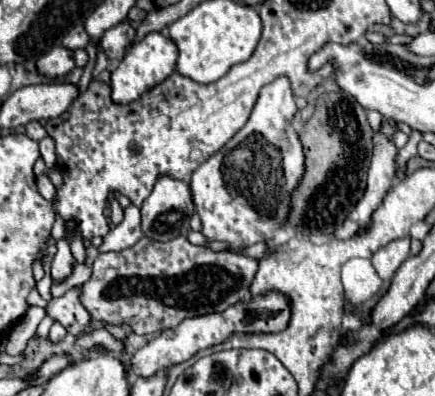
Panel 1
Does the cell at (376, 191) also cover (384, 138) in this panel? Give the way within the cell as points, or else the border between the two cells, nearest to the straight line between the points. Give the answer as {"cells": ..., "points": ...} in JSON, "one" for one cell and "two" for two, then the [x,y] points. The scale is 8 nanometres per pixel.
{"cells":"one","points":[[380,165]]}

